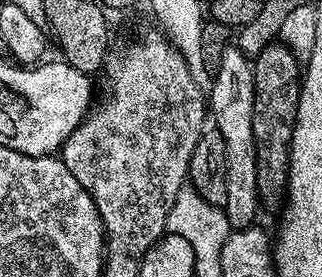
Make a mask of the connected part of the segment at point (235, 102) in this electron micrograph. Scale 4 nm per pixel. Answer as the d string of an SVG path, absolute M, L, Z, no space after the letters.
M236 45L223 53L223 61L212 76L207 91L207 107L211 112L212 126L221 134L227 149L227 201L224 205L226 217L233 229L254 226L257 215L257 150L255 149L255 125L253 106L255 85L253 65L250 56L245 55Z

